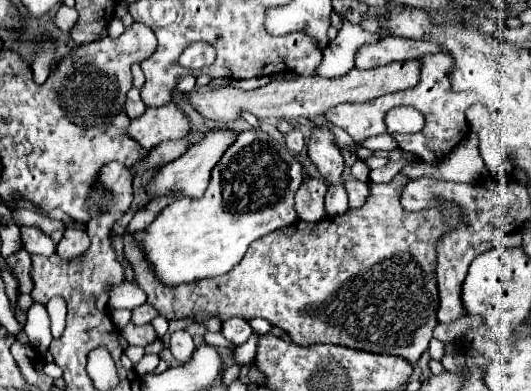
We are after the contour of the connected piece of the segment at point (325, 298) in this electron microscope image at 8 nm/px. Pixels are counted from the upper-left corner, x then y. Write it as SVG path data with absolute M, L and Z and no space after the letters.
M395 175L391 183L369 183L371 195L365 205L353 211L345 211L337 217L325 217L319 223L295 221L293 227L277 229L267 237L261 237L245 253L243 261L235 265L223 277L209 281L199 281L195 285L181 285L167 289L155 281L151 267L143 261L143 253L131 245L131 233L125 233L125 257L133 265L135 281L147 295L147 303L168 320L197 318L205 321L209 317L219 317L227 321L231 317L263 317L273 327L283 329L295 343L331 343L343 345L367 353L397 355L407 359L411 365L419 361L423 351L427 351L433 337L433 327L437 323L435 309L439 307L439 295L435 289L435 245L437 239L455 225L455 209L443 205L443 209L429 211L405 211L401 207L401 191L409 179L405 175Z

